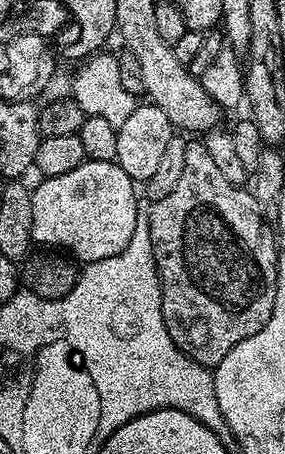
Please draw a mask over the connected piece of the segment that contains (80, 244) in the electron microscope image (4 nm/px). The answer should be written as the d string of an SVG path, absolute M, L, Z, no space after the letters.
M87 159L70 173L43 179L34 184L31 193L31 238L36 244L44 243L44 248L70 253L83 265L113 257L129 245L133 229L137 229L137 221L141 218L135 190L135 180L118 163L111 161Z

